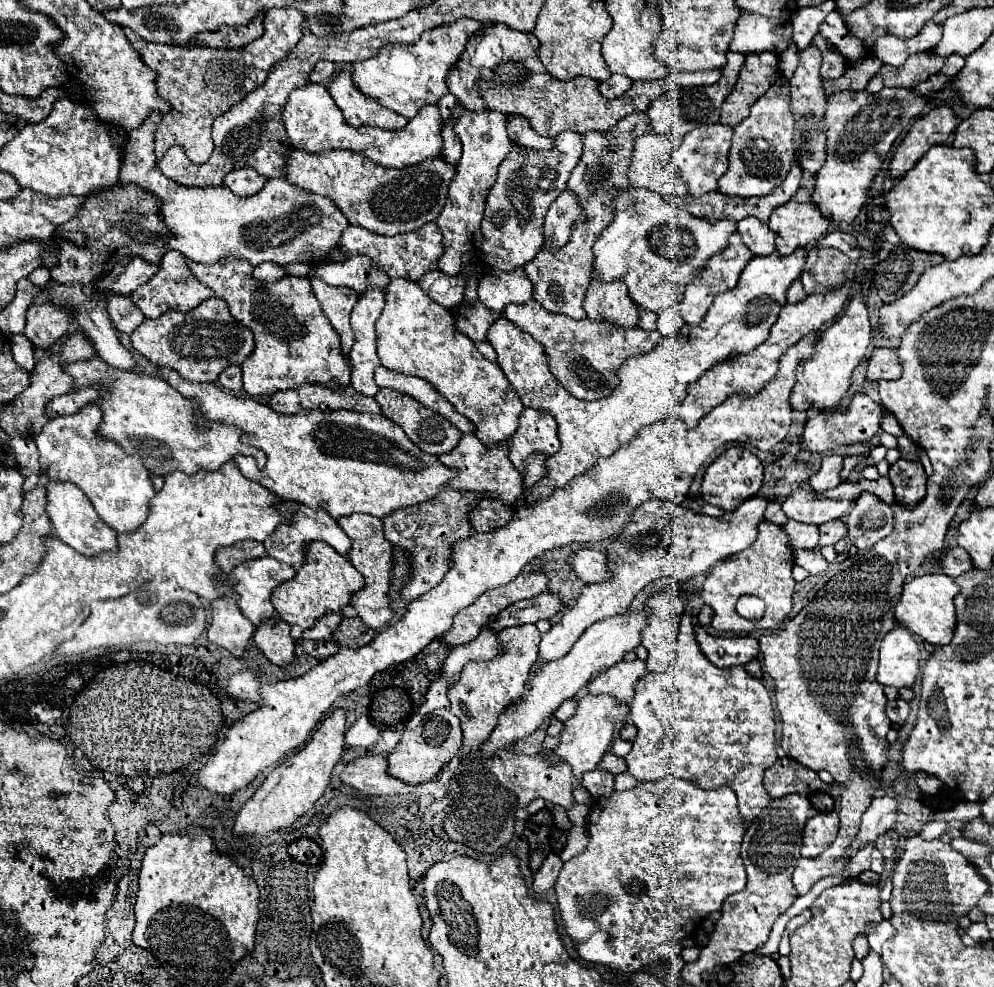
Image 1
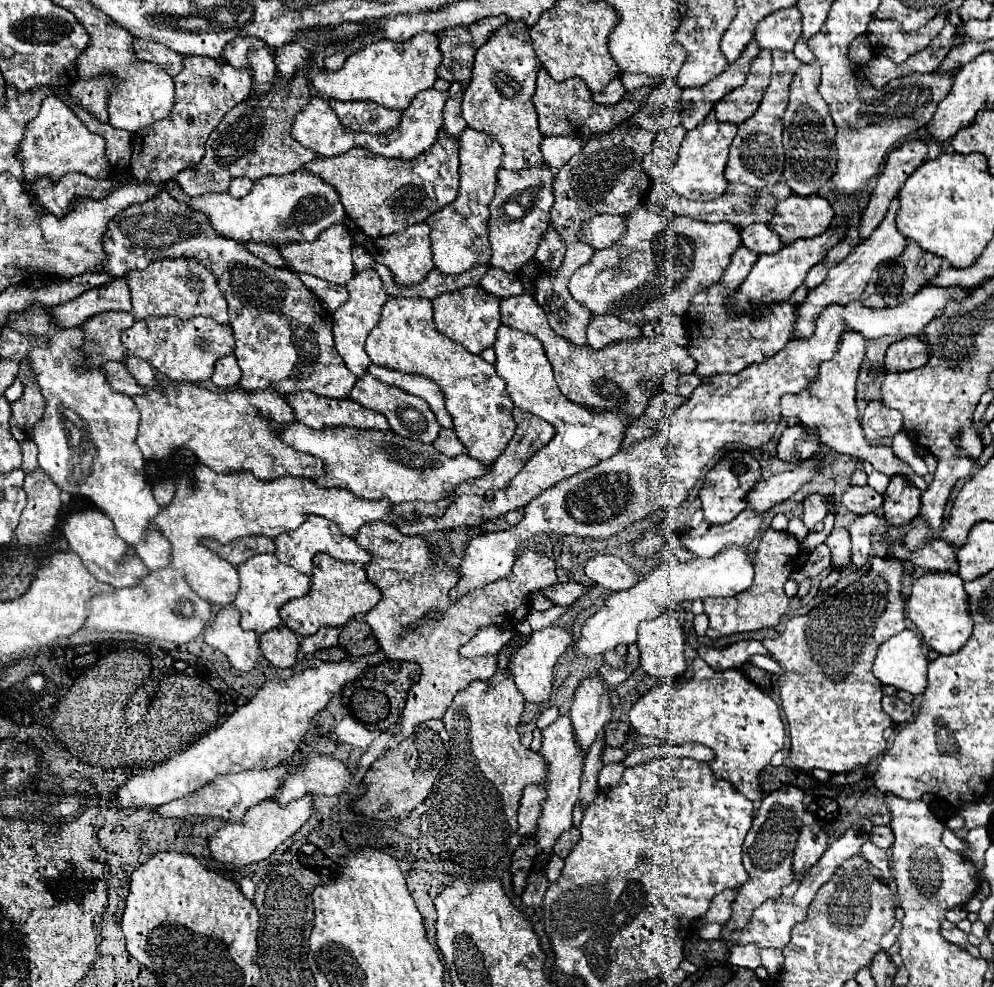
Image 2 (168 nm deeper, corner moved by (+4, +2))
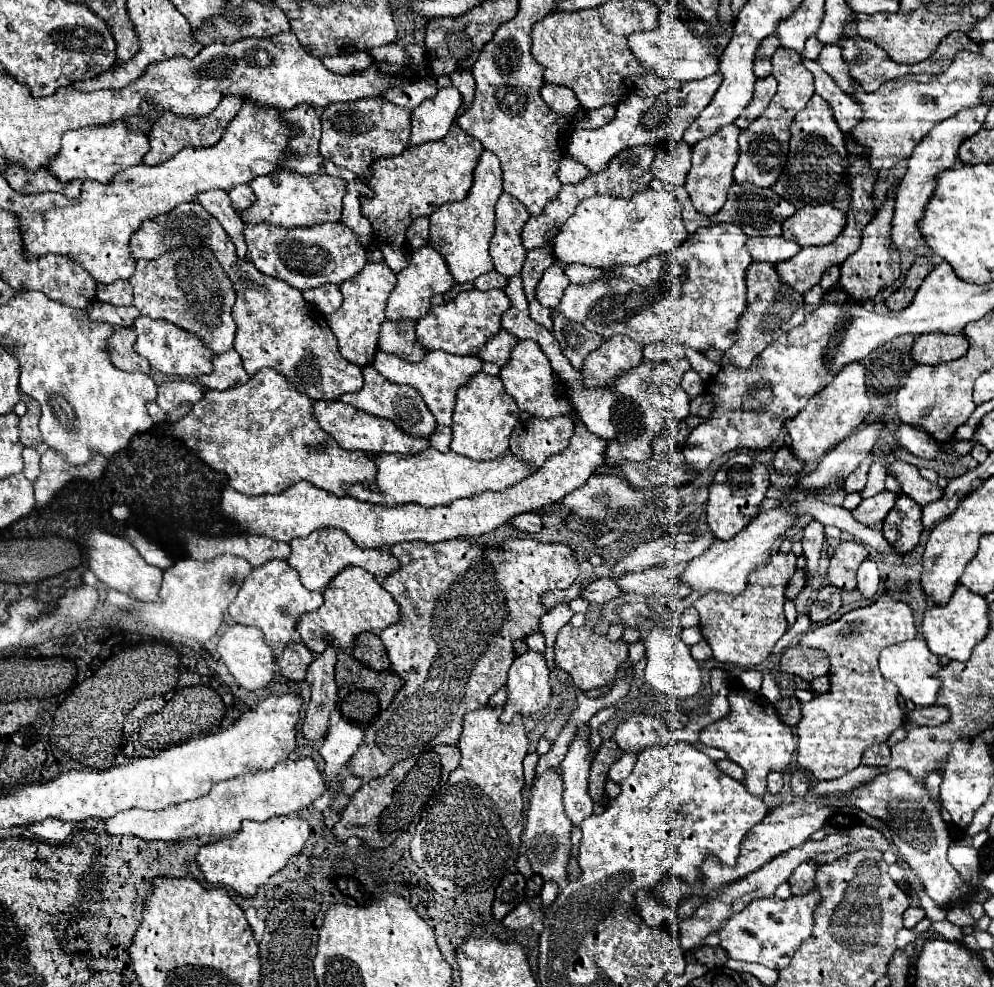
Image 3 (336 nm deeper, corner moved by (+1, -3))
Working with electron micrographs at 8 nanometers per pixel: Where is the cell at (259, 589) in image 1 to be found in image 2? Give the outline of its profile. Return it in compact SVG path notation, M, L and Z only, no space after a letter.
M257 554L249 562L237 568L239 572L239 592L233 602L233 608L241 614L241 628L265 634L283 624L279 608L293 598L301 598L309 592L309 576L301 574L293 566L287 566L277 560L275 554Z

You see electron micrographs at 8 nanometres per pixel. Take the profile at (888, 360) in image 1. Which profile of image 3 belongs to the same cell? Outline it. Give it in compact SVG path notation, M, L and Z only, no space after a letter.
M928 333L916 337L910 357L916 365L938 365L952 359L958 359L966 353L968 341L962 333L948 335L948 333Z

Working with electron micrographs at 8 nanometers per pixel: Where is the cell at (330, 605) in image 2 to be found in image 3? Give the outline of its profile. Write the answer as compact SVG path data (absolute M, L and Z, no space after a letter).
M344 567L324 589L324 605L312 613L300 617L296 625L304 645L314 651L322 653L328 645L332 647L352 647L354 637L364 631L384 629L398 621L398 605L392 595L378 583L378 579L360 569L360 567Z

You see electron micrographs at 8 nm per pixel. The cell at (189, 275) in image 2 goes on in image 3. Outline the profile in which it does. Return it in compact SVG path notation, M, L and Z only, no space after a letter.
M178 249L160 255L154 261L136 261L136 271L130 277L134 289L134 307L150 317L170 321L190 333L196 333L214 353L232 349L236 325L230 317L236 295L230 279L218 265L216 257L208 249Z

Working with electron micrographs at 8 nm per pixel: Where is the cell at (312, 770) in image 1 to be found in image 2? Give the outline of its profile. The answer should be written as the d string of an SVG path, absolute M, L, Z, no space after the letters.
M305 796L305 800L295 800L281 808L279 804L265 802L259 806L249 808L249 812L239 822L227 822L211 840L209 850L211 856L221 864L231 864L235 868L243 868L253 862L267 860L279 844L283 844L287 838L291 838L311 816L313 808L313 796Z

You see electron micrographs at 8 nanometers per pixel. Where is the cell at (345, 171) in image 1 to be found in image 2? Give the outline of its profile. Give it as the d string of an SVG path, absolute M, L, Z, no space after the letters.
M441 130L437 142L413 160L385 158L359 146L333 158L317 158L313 164L307 164L305 170L331 184L339 192L347 216L357 222L367 236L379 238L423 222L457 198L459 140Z

